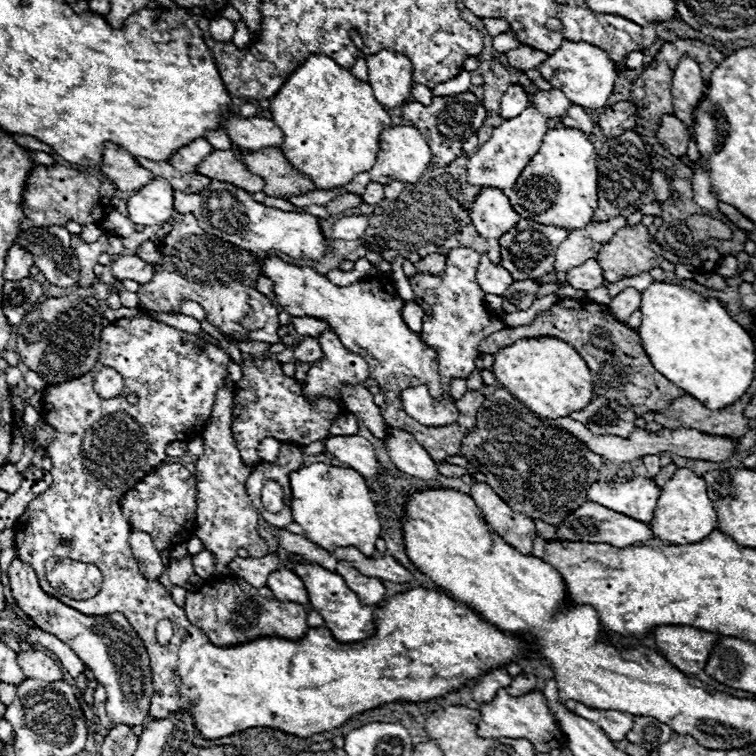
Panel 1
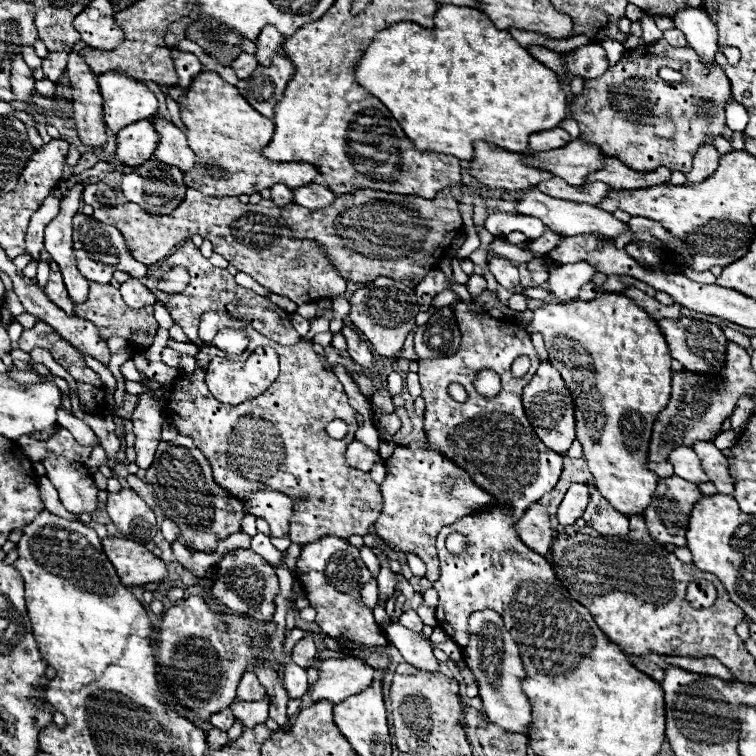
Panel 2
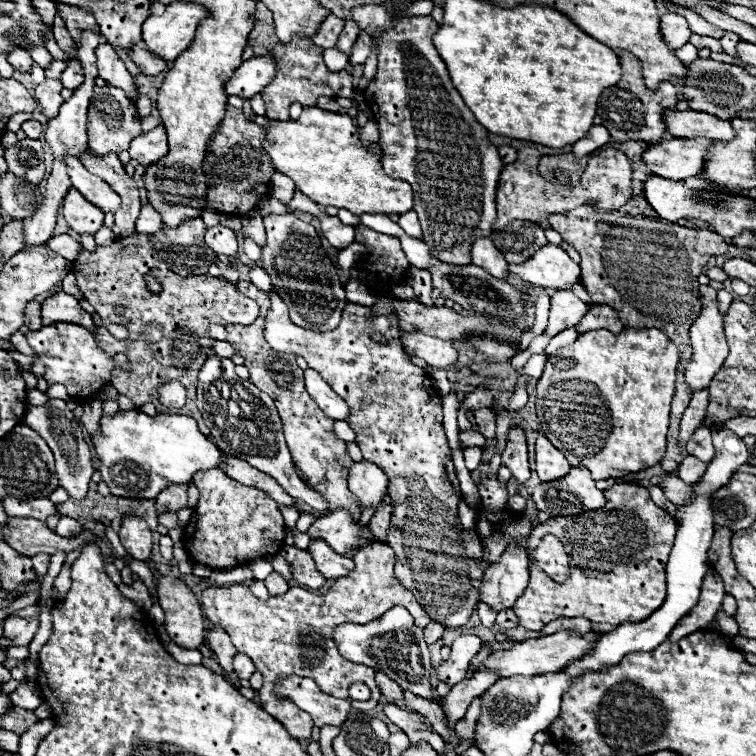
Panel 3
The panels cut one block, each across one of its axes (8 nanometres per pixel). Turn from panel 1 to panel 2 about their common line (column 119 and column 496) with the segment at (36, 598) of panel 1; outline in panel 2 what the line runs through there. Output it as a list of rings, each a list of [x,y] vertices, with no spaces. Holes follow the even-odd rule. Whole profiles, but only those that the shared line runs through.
[[[480,610],[470,614],[468,632],[470,638],[468,638],[468,646],[464,648],[464,658],[468,668],[474,672],[478,680],[480,698],[490,722],[498,724],[508,732],[522,732],[528,736],[528,724],[532,722],[532,716],[530,716],[528,698],[522,692],[524,668],[516,642],[512,640],[508,630],[504,628],[502,618],[494,610]]]

